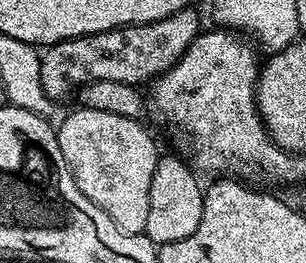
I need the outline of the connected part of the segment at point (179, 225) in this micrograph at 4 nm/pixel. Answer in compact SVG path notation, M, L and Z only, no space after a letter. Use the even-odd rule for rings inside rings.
M172 155L156 160L154 177L150 181L150 205L146 213L144 234L157 245L190 237L190 233L194 233L194 229L198 229L202 221L205 188L202 183L200 187L199 181L196 180L197 172L185 160L184 163Z

